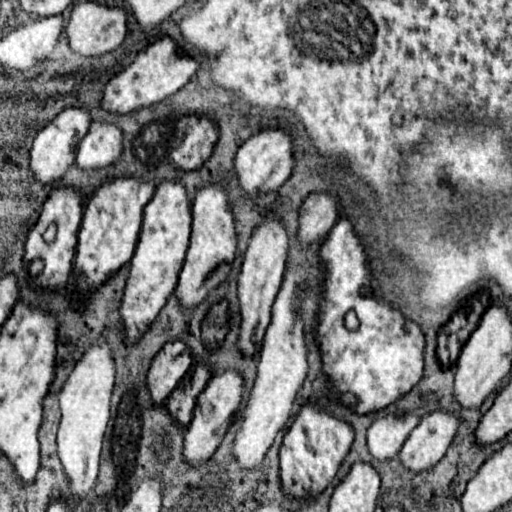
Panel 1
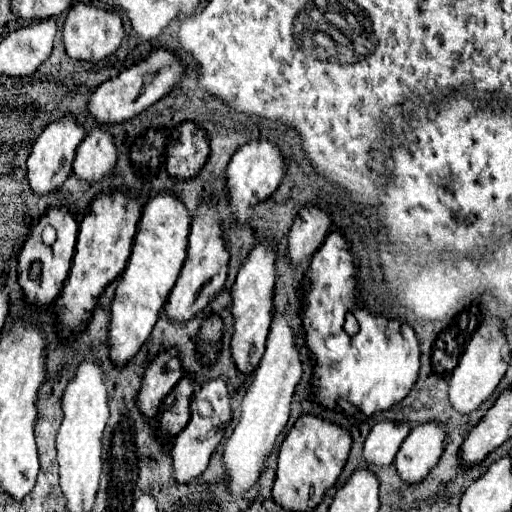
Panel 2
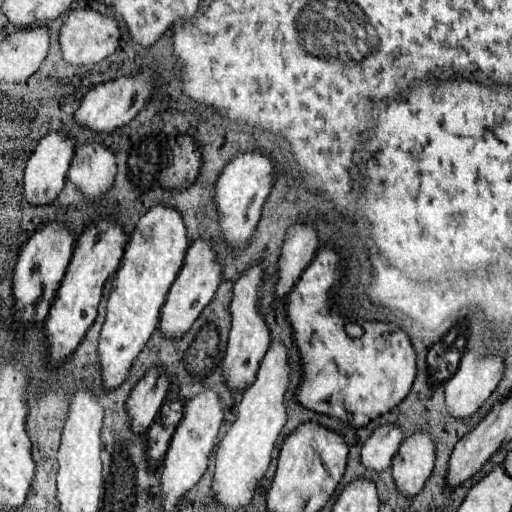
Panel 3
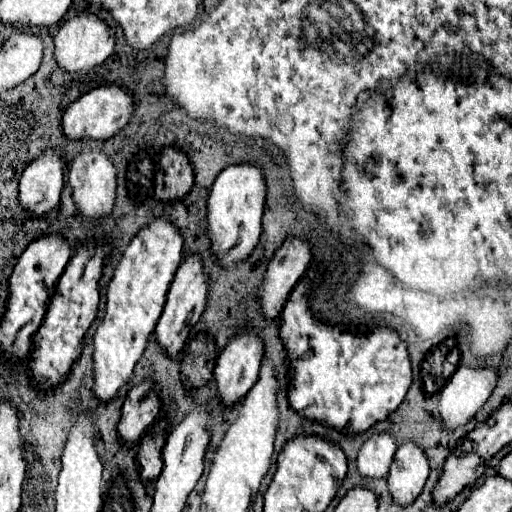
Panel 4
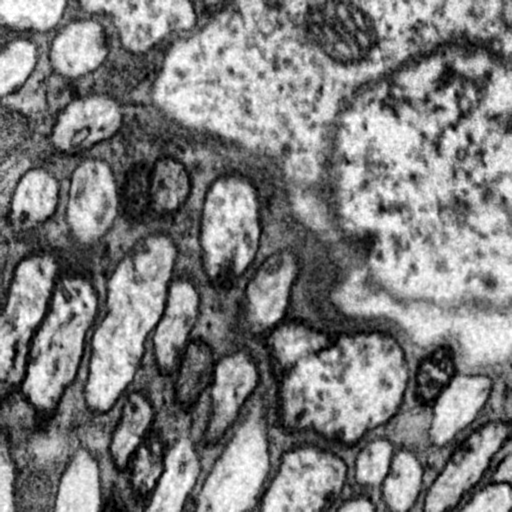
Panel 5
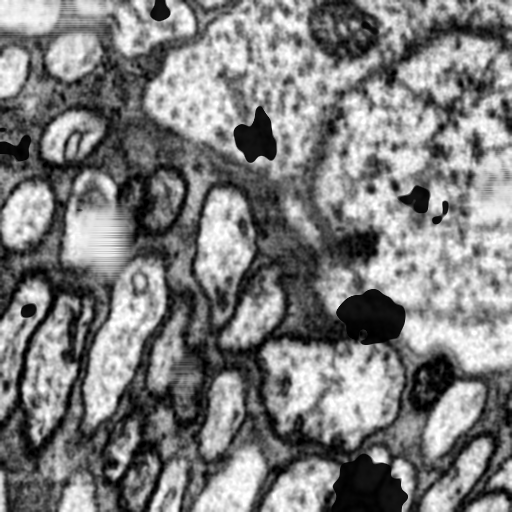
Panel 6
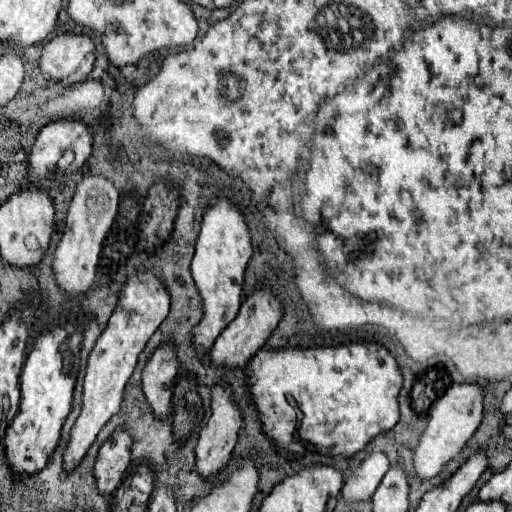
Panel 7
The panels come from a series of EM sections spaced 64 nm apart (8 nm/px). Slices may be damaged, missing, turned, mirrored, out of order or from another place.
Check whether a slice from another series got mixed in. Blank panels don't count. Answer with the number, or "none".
none

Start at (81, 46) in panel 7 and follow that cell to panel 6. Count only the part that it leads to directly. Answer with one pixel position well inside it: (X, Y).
(75, 54)

